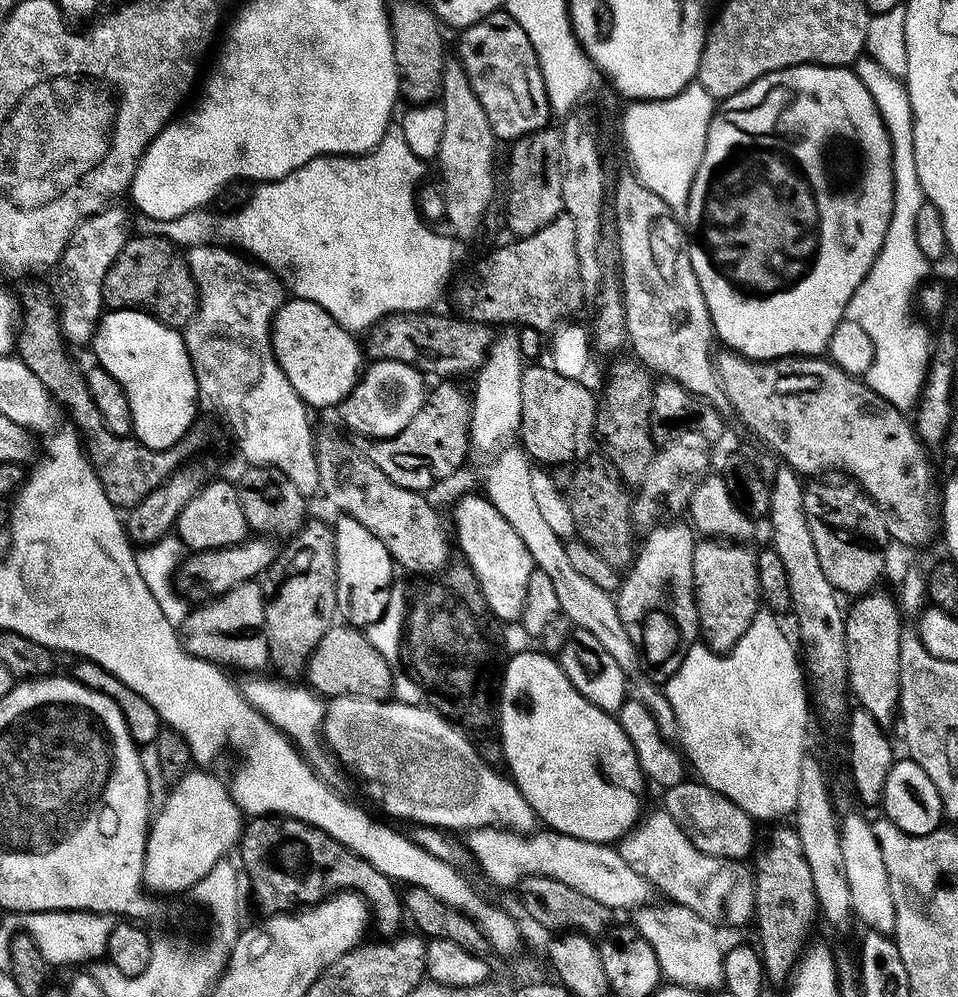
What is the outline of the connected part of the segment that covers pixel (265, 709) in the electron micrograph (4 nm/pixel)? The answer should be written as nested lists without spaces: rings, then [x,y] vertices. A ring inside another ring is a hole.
[[[256,674],[245,680],[248,681],[242,684],[242,691],[248,705],[280,729],[304,753],[308,763],[321,776],[331,777],[333,761],[322,743],[325,701],[311,687],[299,688],[299,683],[296,682],[281,682],[279,679],[276,679],[277,681],[267,680],[264,674]]]

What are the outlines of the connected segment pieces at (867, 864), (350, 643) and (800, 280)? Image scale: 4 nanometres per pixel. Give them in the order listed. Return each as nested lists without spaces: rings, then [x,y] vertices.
[[[856,812],[843,814],[838,825],[842,863],[846,866],[846,882],[850,886],[850,902],[855,919],[861,920],[865,929],[891,934],[894,930],[894,898],[890,898],[888,871],[878,846],[876,829]]]
[[[343,622],[333,623],[310,653],[306,669],[307,683],[321,697],[365,696],[371,700],[389,699],[394,676],[388,673],[389,661],[368,640],[361,629]]]
[[[798,64],[794,68],[768,72],[738,94],[719,101],[712,113],[706,134],[706,150],[694,174],[682,220],[686,225],[690,266],[694,266],[715,335],[724,343],[721,345],[745,360],[779,360],[781,356],[819,357],[827,353],[830,338],[840,321],[845,319],[854,290],[858,290],[862,278],[866,278],[870,266],[874,266],[878,250],[882,250],[886,226],[890,226],[893,190],[892,143],[888,131],[878,114],[878,106],[874,106],[874,98],[870,98],[870,90],[866,90],[851,67]]]

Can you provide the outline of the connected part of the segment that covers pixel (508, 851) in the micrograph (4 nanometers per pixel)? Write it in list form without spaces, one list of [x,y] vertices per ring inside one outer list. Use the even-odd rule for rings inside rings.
[[[499,826],[473,828],[467,833],[466,852],[476,859],[485,878],[493,880],[500,888],[519,885],[527,876],[545,876],[558,878],[558,882],[574,886],[574,890],[586,894],[586,898],[594,898],[594,902],[602,902],[602,906],[613,910],[635,910],[645,907],[651,901],[648,899],[654,895],[653,886],[622,860],[622,854],[611,843],[595,844],[561,832],[540,831],[525,834]]]

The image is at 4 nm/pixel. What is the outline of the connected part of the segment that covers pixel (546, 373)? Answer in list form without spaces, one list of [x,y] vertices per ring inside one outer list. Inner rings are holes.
[[[540,362],[529,363],[521,374],[522,412],[518,440],[524,443],[523,451],[533,461],[541,460],[544,466],[571,466],[578,460],[589,459],[593,455],[592,436],[594,440],[597,435],[597,397],[592,397],[586,383],[579,379],[563,377],[553,367],[543,368],[536,363]]]

